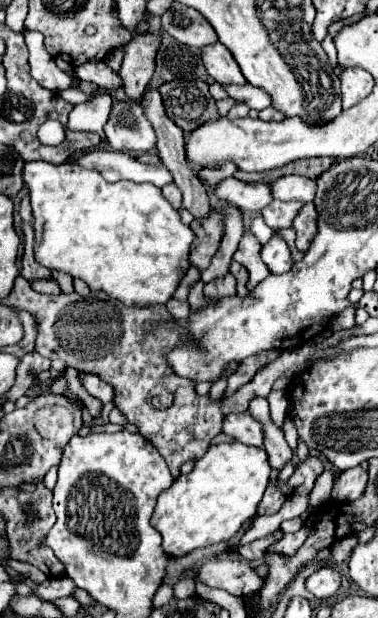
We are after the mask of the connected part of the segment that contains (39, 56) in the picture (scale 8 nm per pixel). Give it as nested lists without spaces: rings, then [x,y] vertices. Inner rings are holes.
[[[25,30],[25,40],[31,52],[31,76],[55,94],[67,90],[71,86],[71,78],[57,68],[53,58],[49,58],[49,52],[43,46],[43,36],[39,32]]]

